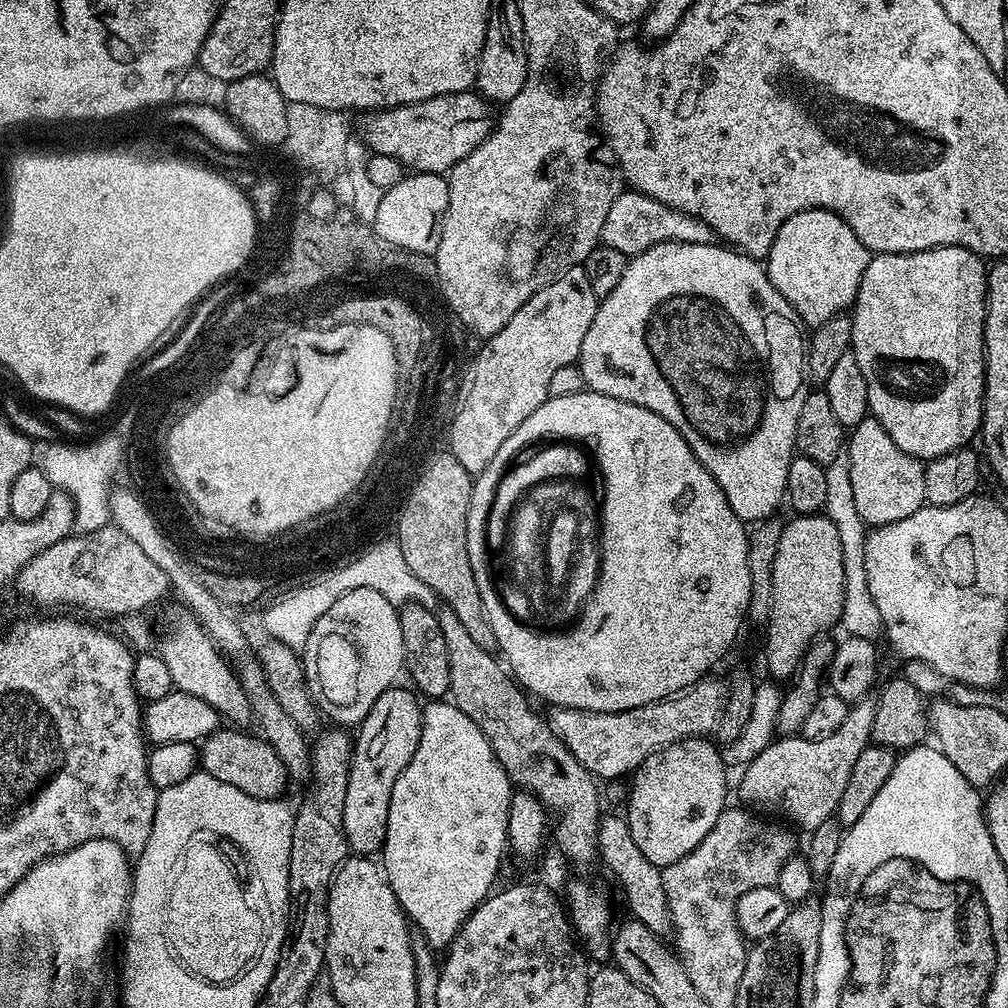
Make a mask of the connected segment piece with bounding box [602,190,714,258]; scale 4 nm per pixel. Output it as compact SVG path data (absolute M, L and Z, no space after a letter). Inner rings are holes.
M624 190L614 198L614 206L610 206L610 214L606 214L603 244L614 250L622 250L624 256L631 258L640 252L645 252L650 246L671 240L691 244L711 244L714 233L710 226L706 226L706 222L685 212L674 210L641 192Z

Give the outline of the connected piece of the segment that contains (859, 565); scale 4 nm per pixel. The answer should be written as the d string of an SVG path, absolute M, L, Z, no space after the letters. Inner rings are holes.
M847 451L838 454L834 462L826 466L826 502L824 512L838 526L838 538L842 538L842 562L844 563L844 605L838 621L839 627L850 636L866 638L876 642L884 636L882 614L878 614L878 606L874 606L874 598L870 595L870 582L866 582L866 562L864 561L864 537L866 525L862 514L854 507L854 489L850 487L850 462Z

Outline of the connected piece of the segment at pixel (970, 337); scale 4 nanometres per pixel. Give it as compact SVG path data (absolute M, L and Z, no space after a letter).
M942 246L906 254L881 252L869 259L850 316L850 351L858 358L862 378L866 378L870 415L882 422L882 430L916 460L933 460L977 439L984 420L984 315L987 313L986 264L968 248Z

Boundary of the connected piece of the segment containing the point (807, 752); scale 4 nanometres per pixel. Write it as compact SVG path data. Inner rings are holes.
M865 698L849 707L842 726L826 738L808 740L797 734L773 740L762 754L758 754L758 758L754 758L754 762L743 765L738 789L745 801L741 801L760 814L785 812L797 824L797 829L811 830L833 819L855 760L872 743L875 713L876 700Z

